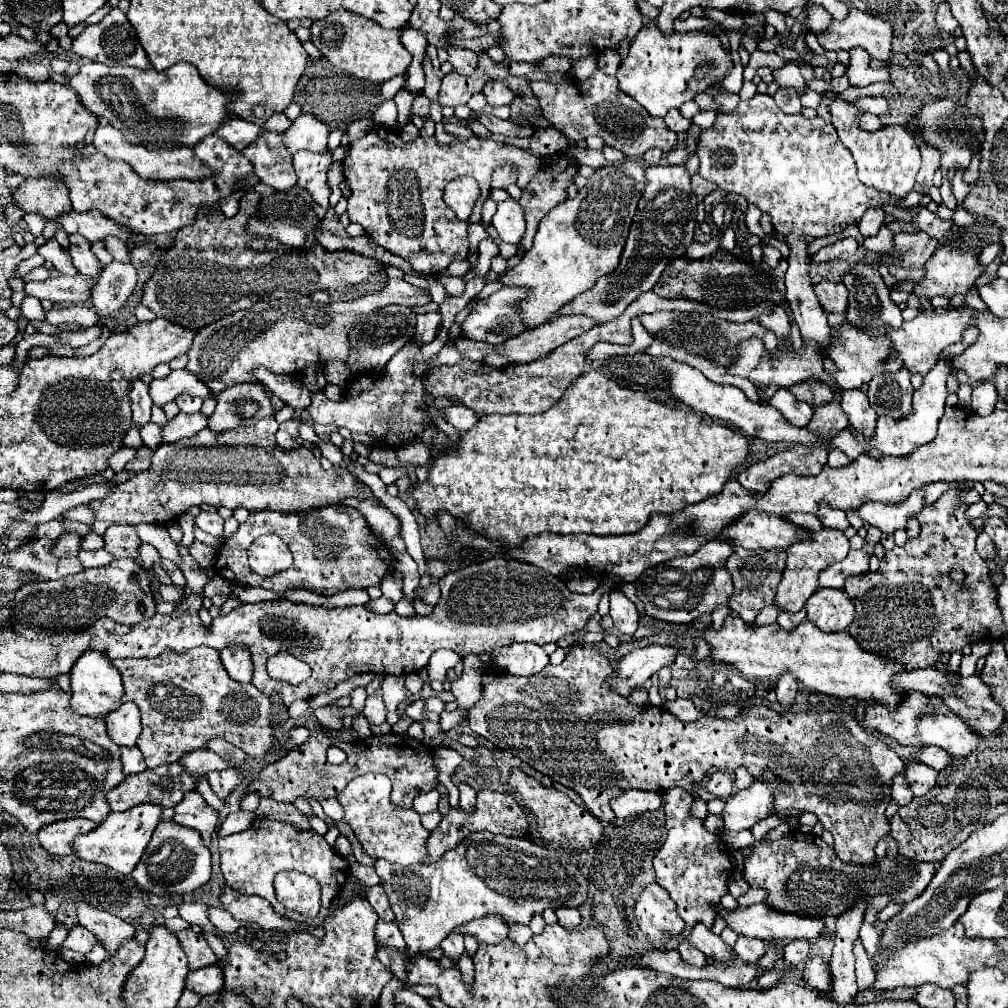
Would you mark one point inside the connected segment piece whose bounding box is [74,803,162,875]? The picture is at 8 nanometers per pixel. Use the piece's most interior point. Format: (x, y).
(119, 841)

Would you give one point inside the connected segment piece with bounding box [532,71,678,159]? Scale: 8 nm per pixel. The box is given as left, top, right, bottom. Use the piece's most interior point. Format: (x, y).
(598, 107)

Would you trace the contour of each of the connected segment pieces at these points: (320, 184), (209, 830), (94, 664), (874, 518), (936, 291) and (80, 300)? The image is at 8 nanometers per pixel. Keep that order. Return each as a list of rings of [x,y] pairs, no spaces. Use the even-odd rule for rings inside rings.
[[[300,151],[300,153],[294,153],[294,169],[296,169],[298,185],[308,189],[312,193],[312,197],[322,207],[328,207],[328,197],[332,193],[328,183],[326,183],[326,173],[328,173],[332,163],[334,163],[332,151],[322,151],[322,153]]]
[[[192,789],[192,791],[184,793],[184,799],[180,801],[180,805],[174,807],[174,811],[176,811],[174,821],[178,825],[200,831],[204,843],[210,845],[210,837],[218,823],[218,811],[212,809],[198,791]]]
[[[88,649],[88,653],[82,653],[80,661],[76,661],[76,665],[72,667],[70,677],[72,677],[72,701],[70,701],[70,705],[76,713],[88,715],[88,717],[98,717],[98,715],[108,715],[122,705],[122,695],[124,695],[122,675],[104,651]]]
[[[916,489],[902,503],[886,505],[886,503],[868,501],[868,503],[852,509],[852,511],[856,511],[864,523],[880,529],[882,533],[894,533],[896,529],[906,527],[908,519],[916,517],[922,511],[922,507],[924,507],[922,501],[924,501],[924,491]]]
[[[938,247],[926,263],[926,277],[916,283],[912,293],[918,297],[952,297],[966,293],[982,273],[984,269],[978,265],[978,255]]]
[[[76,273],[74,277],[66,275],[54,275],[46,281],[28,281],[24,285],[26,295],[32,295],[36,299],[48,299],[52,303],[72,303],[72,305],[84,305],[92,297],[92,289],[98,283],[96,277],[86,277]]]

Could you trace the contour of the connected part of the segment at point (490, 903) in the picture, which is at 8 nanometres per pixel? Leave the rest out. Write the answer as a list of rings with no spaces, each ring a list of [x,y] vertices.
[[[490,831],[470,833],[460,845],[446,851],[434,863],[402,867],[402,865],[378,859],[374,861],[372,867],[382,879],[382,887],[396,915],[398,929],[402,931],[402,937],[406,941],[404,949],[379,948],[376,957],[394,973],[400,985],[406,983],[408,963],[412,963],[416,957],[424,953],[438,949],[442,939],[448,937],[454,927],[460,927],[486,913],[500,913],[508,923],[528,925],[534,913],[542,913],[544,909],[558,909],[558,907],[580,907],[588,895],[586,879],[566,855],[560,855],[554,849],[548,849],[526,837],[506,837],[506,835],[494,835]]]

